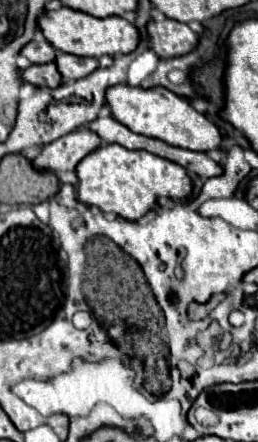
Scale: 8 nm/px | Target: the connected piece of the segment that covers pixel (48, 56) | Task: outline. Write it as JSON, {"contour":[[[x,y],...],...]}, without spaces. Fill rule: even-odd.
{"contour":[[[34,38],[22,48],[22,56],[26,56],[32,64],[48,64],[54,62],[56,50],[52,48],[50,42],[44,42],[42,38]]]}

